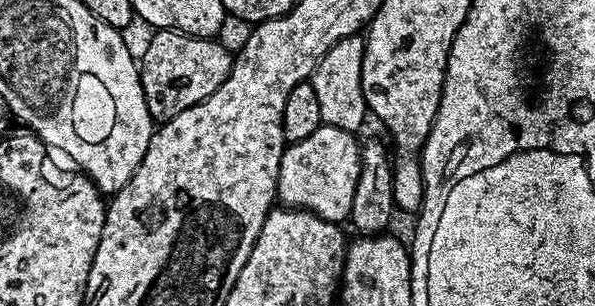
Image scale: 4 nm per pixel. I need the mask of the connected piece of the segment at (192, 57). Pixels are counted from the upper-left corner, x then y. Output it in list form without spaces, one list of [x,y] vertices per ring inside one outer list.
[[[156,30],[139,63],[139,80],[152,120],[172,119],[177,113],[205,101],[205,97],[212,95],[227,80],[232,62],[232,52],[227,52],[215,39],[198,39],[180,31]]]

